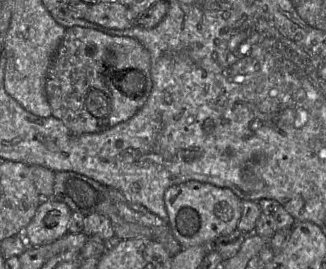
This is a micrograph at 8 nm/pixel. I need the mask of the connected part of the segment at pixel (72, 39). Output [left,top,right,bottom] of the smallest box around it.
[46,26,152,135]

